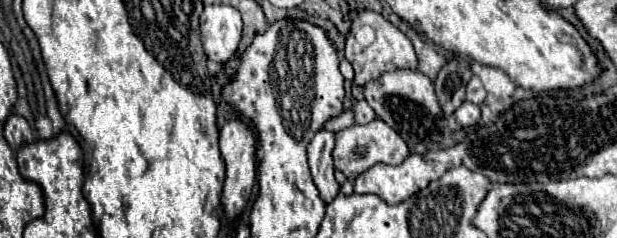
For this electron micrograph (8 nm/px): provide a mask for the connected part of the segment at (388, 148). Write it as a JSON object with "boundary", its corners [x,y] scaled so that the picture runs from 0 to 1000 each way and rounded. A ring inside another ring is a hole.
{"boundary":[[[606,500],[593,525],[571,525],[564,542],[554,542],[545,559],[545,618],[538,634],[541,660],[541,702],[551,710],[564,752],[577,752],[583,727],[600,710],[609,685],[626,685],[626,693],[648,693],[661,660],[665,626],[658,592],[635,542],[629,534],[619,500]]]}

